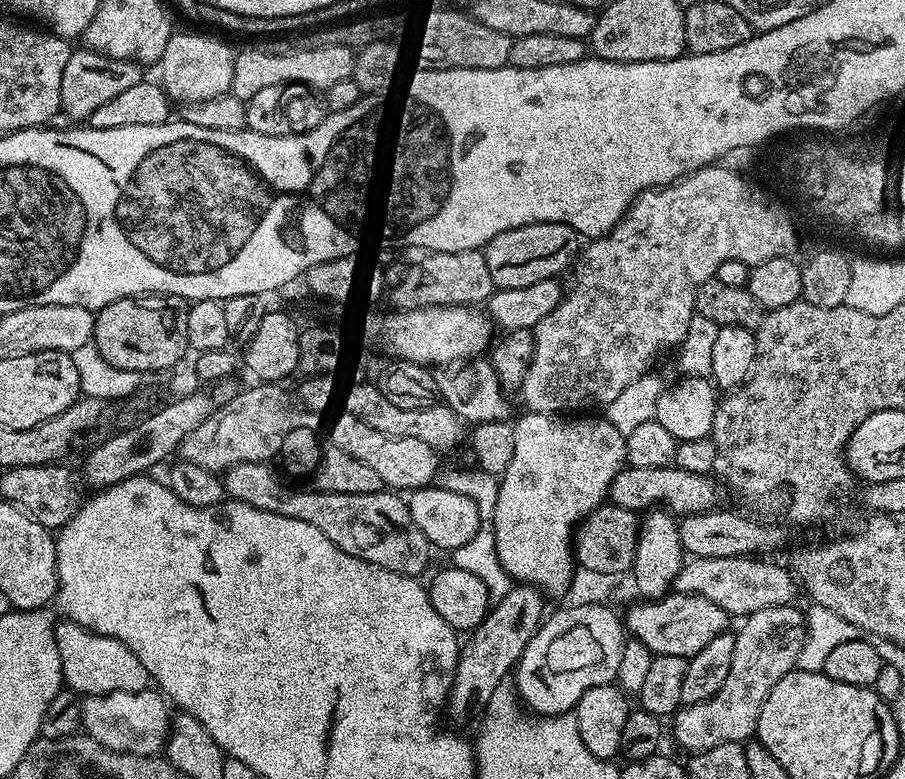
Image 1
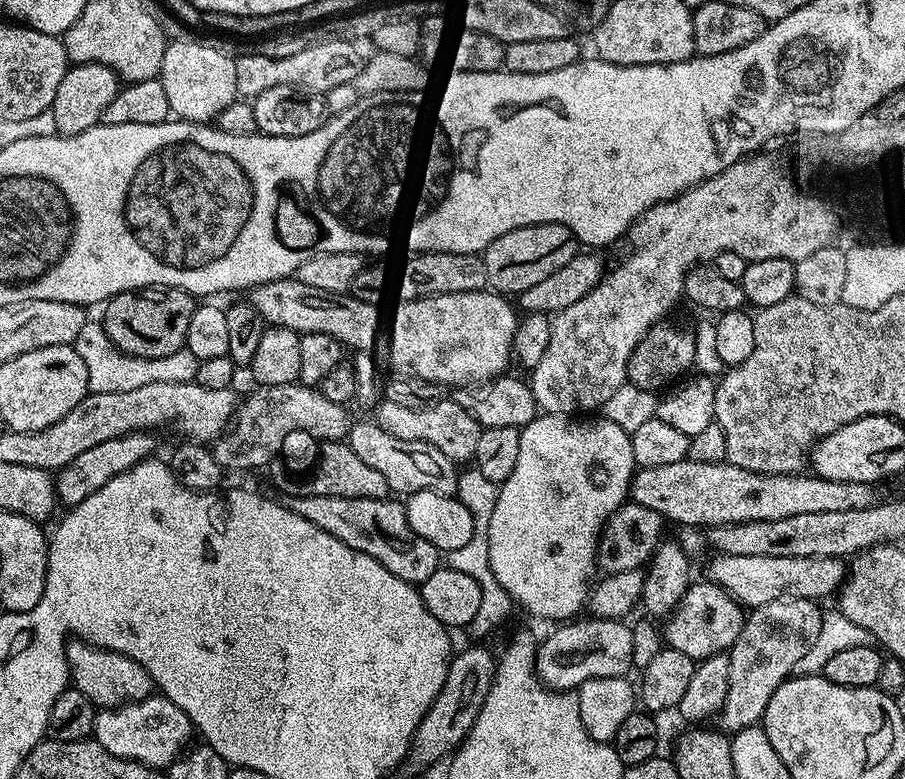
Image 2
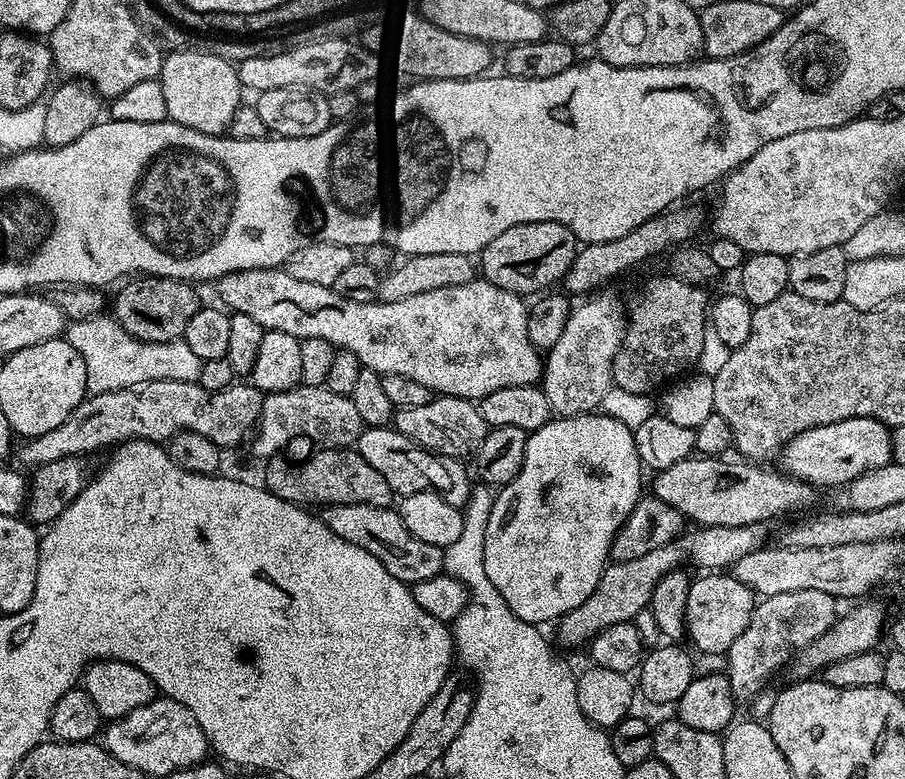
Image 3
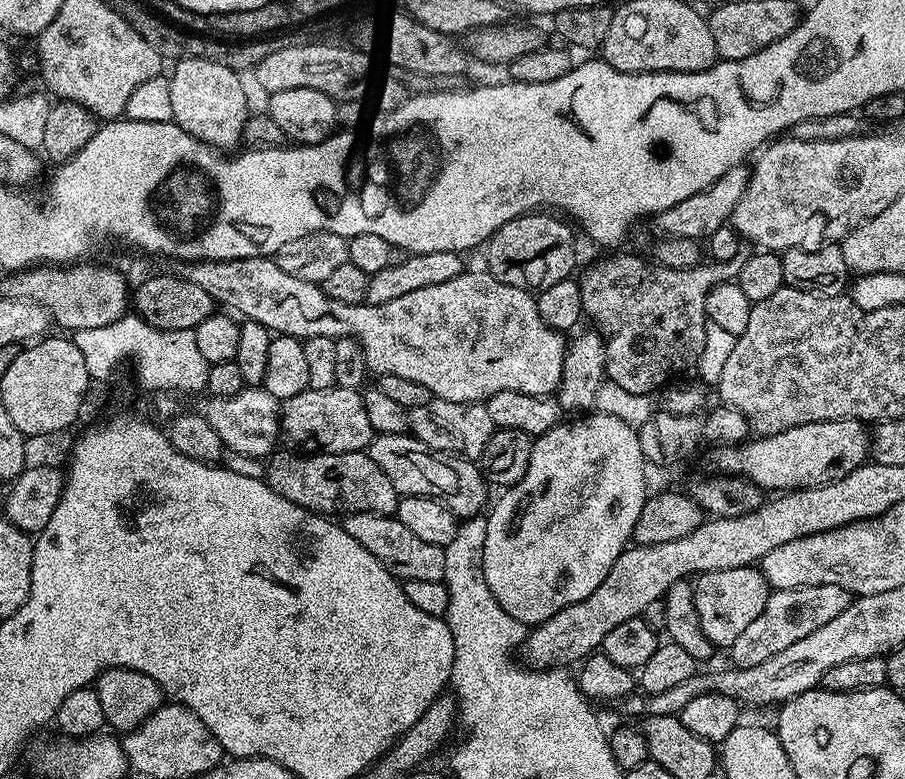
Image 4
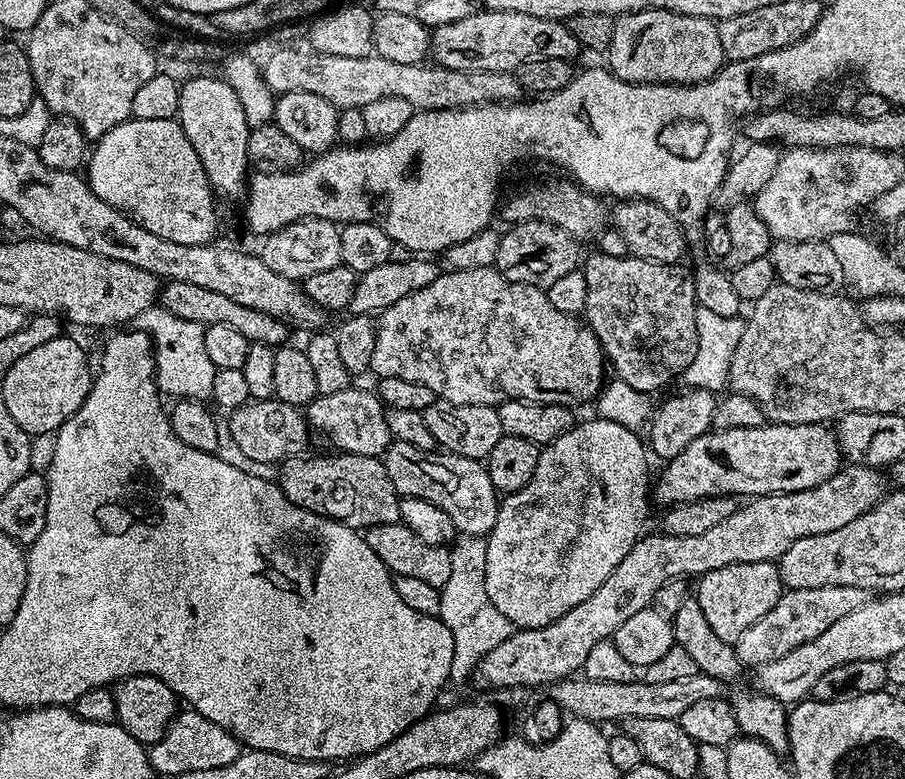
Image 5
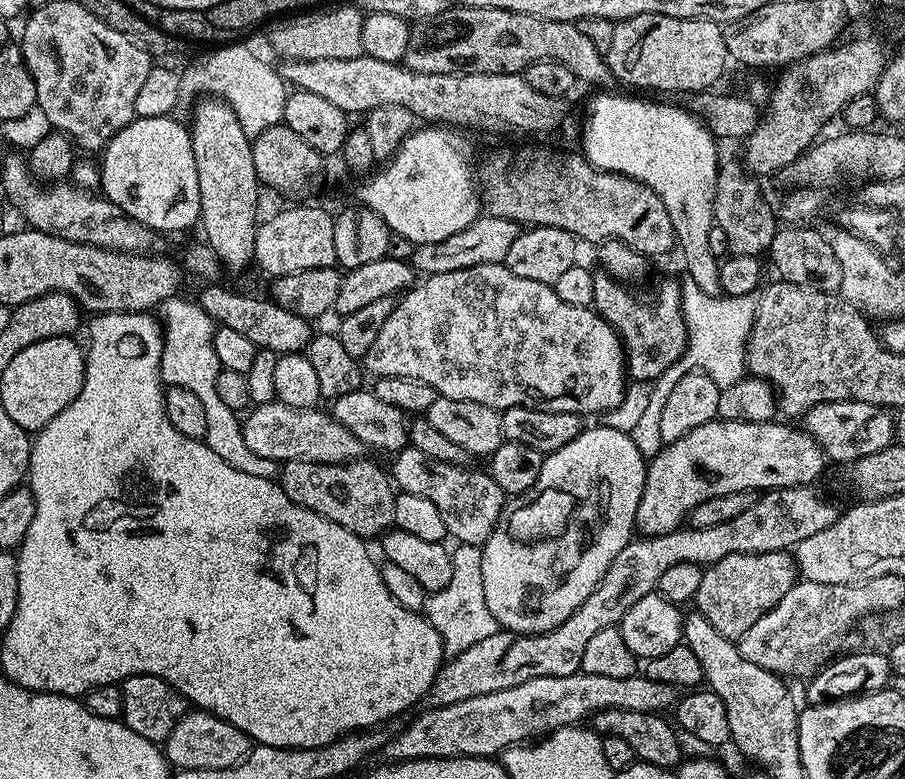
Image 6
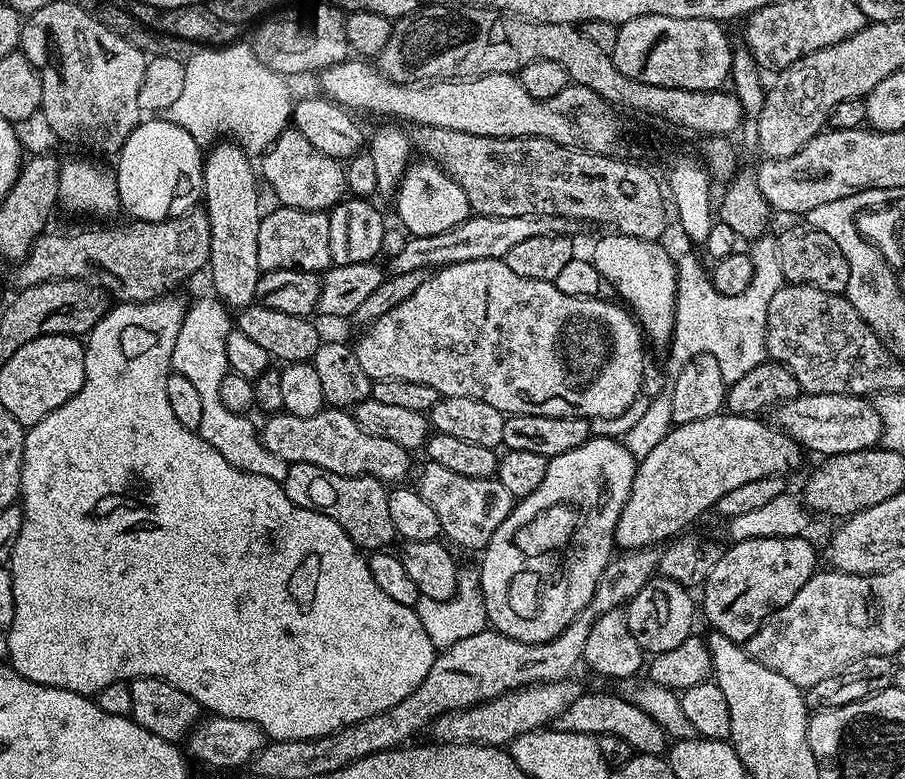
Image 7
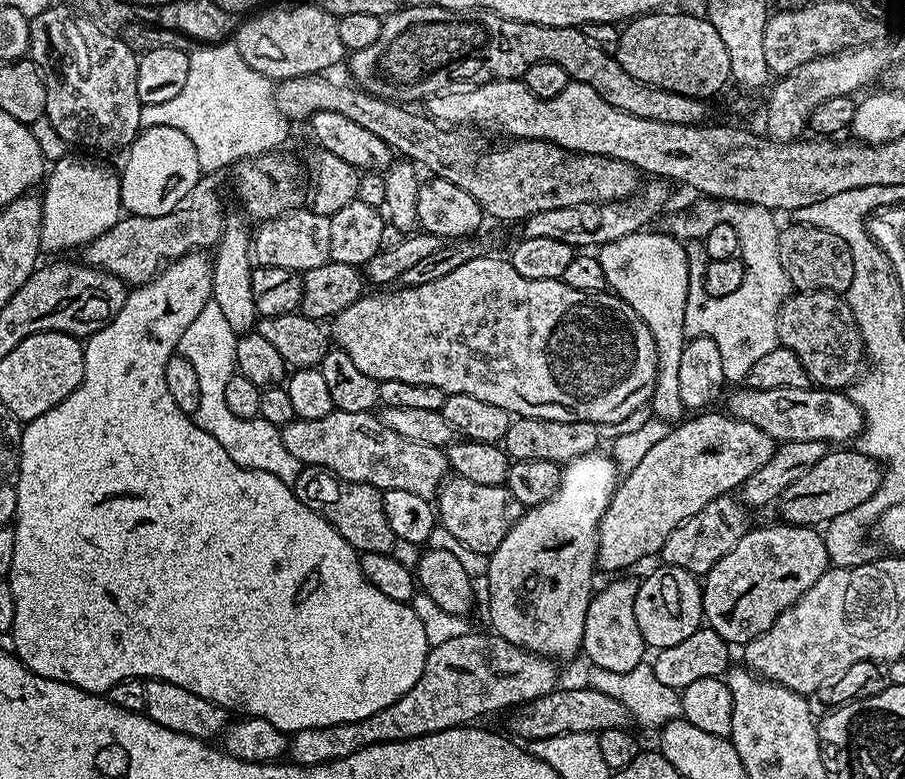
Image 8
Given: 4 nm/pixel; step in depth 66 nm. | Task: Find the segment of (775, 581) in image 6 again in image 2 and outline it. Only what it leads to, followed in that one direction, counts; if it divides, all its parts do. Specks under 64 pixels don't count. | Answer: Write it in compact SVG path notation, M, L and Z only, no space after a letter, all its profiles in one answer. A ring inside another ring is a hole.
M703 583L689 584L678 606L662 624L663 643L697 662L727 653L738 638L746 619L745 609L729 592L714 583Z

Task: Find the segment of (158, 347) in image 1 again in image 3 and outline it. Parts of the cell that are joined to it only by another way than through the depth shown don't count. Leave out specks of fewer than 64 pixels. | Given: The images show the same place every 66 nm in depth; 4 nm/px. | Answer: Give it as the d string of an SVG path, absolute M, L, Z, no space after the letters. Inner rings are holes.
M169 276L132 278L116 296L114 317L135 339L146 343L162 343L183 337L190 318L202 307L202 300L187 280L175 280ZM140 280L140 281L139 281Z

